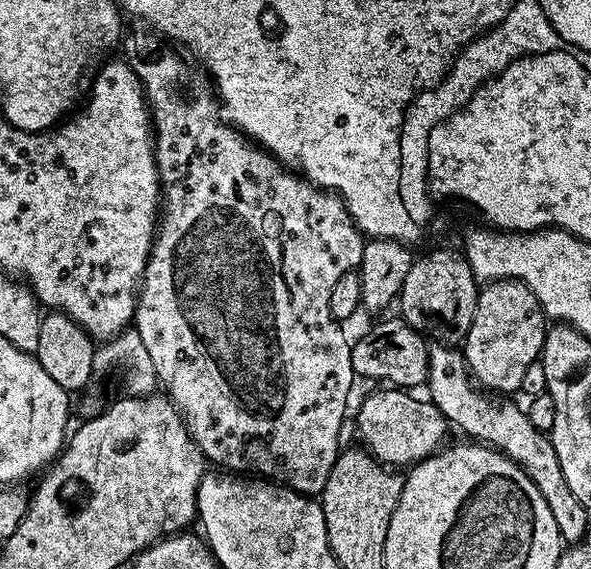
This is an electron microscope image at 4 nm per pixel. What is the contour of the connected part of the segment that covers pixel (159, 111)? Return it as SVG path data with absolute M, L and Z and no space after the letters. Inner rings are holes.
M143 49L129 57L130 67L143 85L143 96L147 98L149 106L155 143L155 165L159 168L162 197L161 216L157 221L155 240L151 243L151 258L147 260L135 302L133 329L140 333L145 349L153 359L162 392L179 410L184 429L210 464L212 461L223 468L220 470L235 475L258 475L286 485L295 493L319 495L341 452L339 432L343 429L343 416L347 413L351 384L356 384L357 381L351 358L352 342L347 341L343 334L344 326L332 317L329 299L333 295L337 279L358 270L365 237L351 220L351 212L340 196L311 184L224 120L221 116L221 102L210 76L198 64L190 65L182 57L184 54L179 53L174 53L171 49Z

